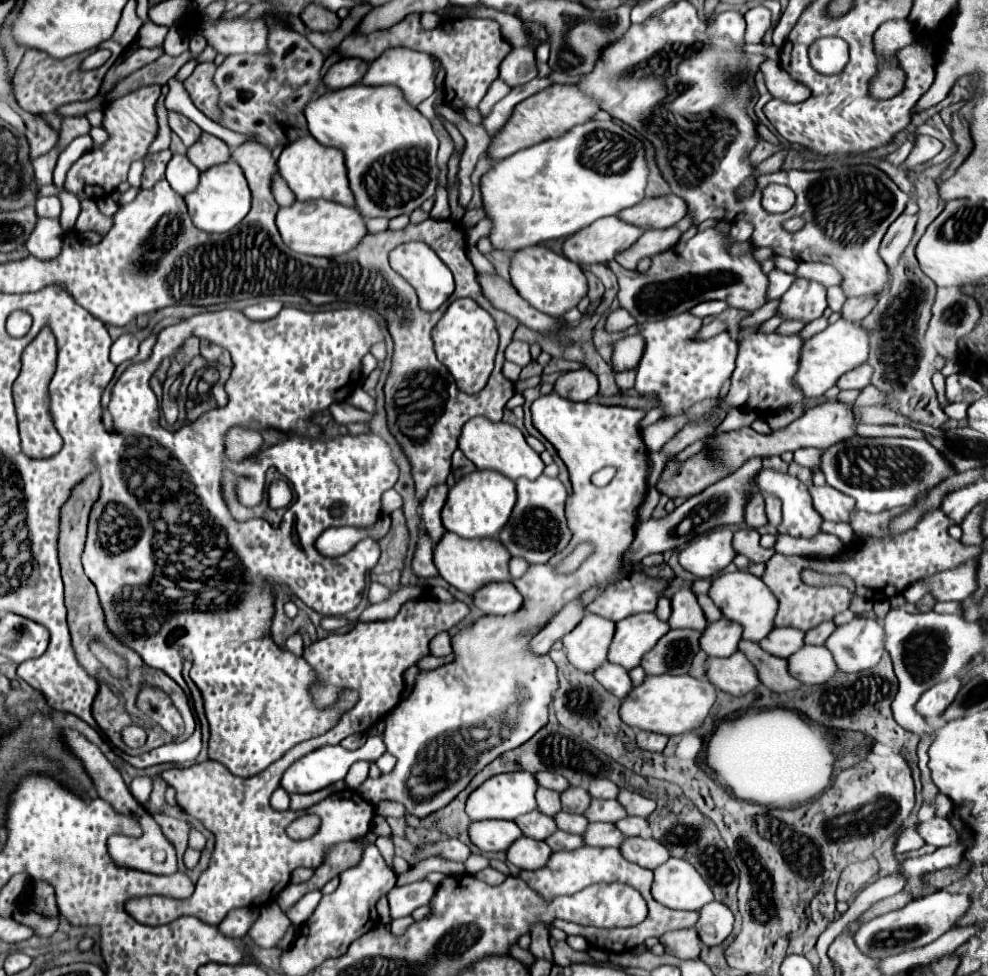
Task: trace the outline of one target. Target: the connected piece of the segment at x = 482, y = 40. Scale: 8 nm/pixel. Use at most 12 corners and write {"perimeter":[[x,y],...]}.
{"perimeter":[[420,14],[348,36],[338,52],[376,60],[394,46],[442,62],[444,102],[478,110],[512,50],[498,22]]}

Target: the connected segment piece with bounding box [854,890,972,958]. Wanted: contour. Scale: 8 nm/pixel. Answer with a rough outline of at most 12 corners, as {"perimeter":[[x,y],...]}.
{"perimeter":[[940,890],[862,924],[874,958],[926,946],[968,912],[966,894]]}

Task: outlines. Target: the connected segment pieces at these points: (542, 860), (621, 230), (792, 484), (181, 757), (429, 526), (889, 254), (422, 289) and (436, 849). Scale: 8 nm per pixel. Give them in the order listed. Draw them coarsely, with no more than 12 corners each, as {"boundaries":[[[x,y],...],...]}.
{"boundaries":[[[526,836],[506,854],[522,870],[544,868],[552,856],[546,842]],[[616,216],[564,242],[576,264],[606,264],[634,246],[644,228]],[[760,470],[752,486],[782,502],[780,534],[816,536],[822,516],[806,484]],[[200,723],[186,742],[172,742],[144,754],[148,762],[184,764],[202,749]],[[430,488],[420,504],[422,526],[434,544],[446,528],[440,512],[448,488]],[[900,214],[878,254],[890,272],[910,244],[916,216]],[[424,242],[400,244],[390,266],[436,312],[454,292],[452,272]],[[456,838],[422,846],[418,858],[440,854],[464,862],[470,848]]]}

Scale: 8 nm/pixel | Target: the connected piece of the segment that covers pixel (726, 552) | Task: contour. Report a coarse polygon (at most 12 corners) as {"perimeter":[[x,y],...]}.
{"perimeter":[[728,526],[696,536],[678,550],[696,578],[720,574],[736,556]]}

